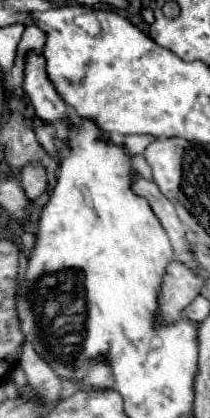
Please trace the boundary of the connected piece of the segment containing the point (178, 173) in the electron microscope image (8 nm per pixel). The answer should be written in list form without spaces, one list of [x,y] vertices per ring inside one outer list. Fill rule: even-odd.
[[[184,138],[154,140],[146,150],[144,158],[152,168],[152,178],[160,192],[170,198],[176,208],[180,206],[180,178],[182,178],[182,154],[188,148]]]

